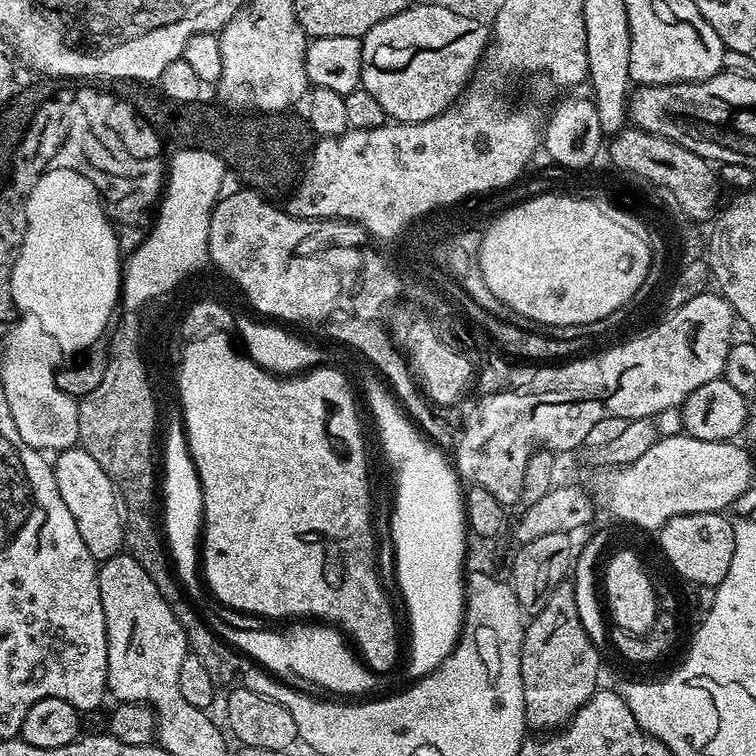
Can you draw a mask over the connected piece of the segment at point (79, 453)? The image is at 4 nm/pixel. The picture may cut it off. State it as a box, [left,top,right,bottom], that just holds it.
[54,446,124,562]

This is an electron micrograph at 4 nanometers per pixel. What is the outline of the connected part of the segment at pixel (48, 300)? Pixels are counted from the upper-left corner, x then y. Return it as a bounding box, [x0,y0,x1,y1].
[12,167,122,355]

